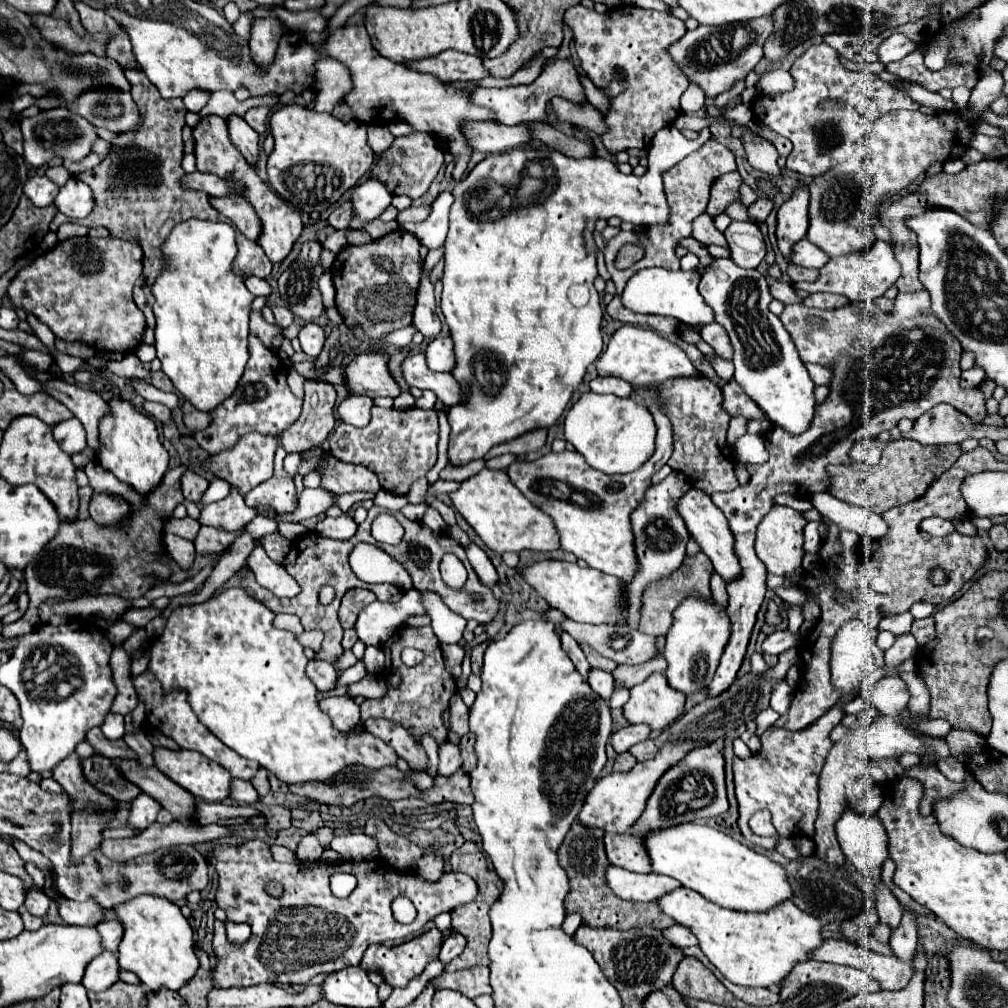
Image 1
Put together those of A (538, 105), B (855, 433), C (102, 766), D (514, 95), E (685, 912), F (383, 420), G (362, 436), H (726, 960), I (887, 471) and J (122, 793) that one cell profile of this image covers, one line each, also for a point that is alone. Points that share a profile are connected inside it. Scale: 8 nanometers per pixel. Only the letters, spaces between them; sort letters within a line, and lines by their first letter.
A D
B
C J
E H
F G
I

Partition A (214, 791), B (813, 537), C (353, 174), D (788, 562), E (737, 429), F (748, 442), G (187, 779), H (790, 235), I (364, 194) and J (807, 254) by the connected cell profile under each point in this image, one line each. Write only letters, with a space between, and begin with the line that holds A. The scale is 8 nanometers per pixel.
A G
B
C
D
E
F
H
I
J

